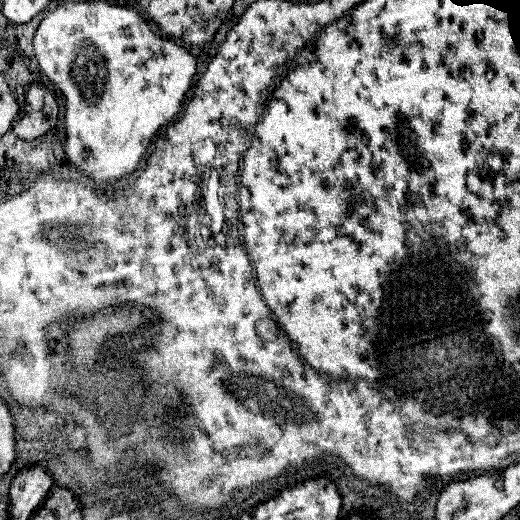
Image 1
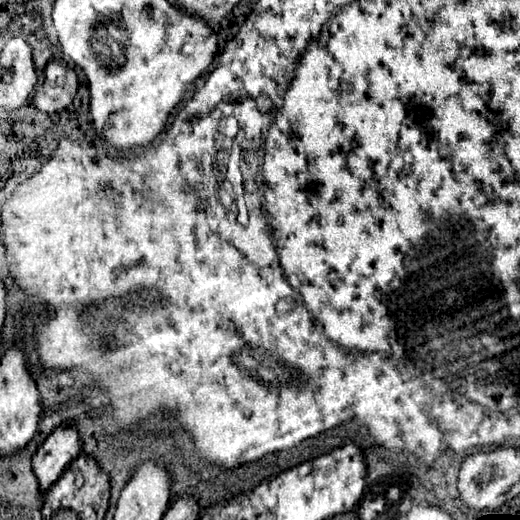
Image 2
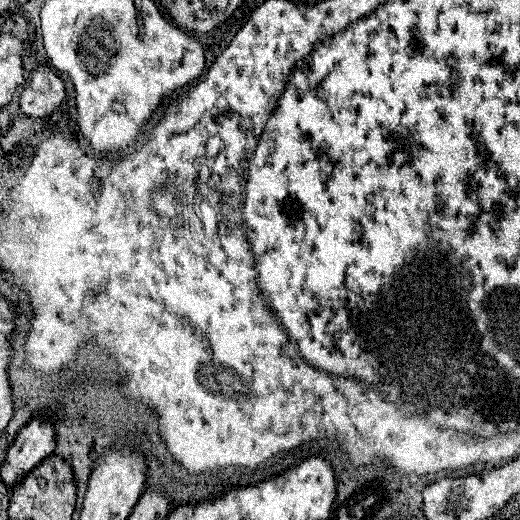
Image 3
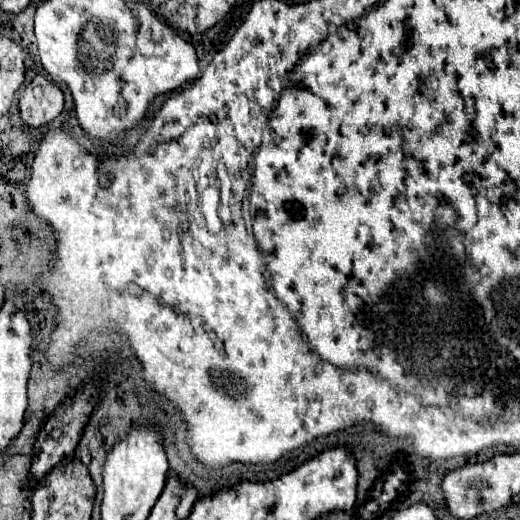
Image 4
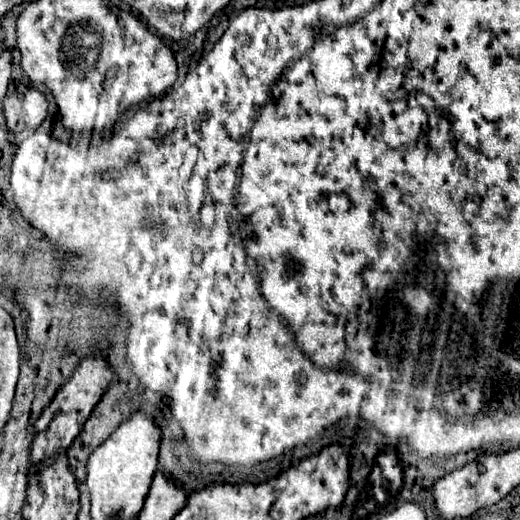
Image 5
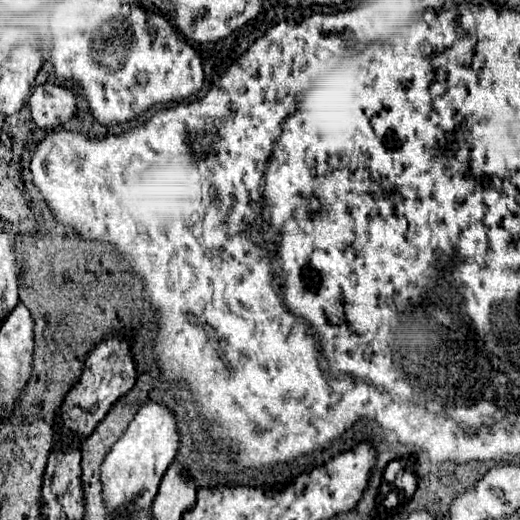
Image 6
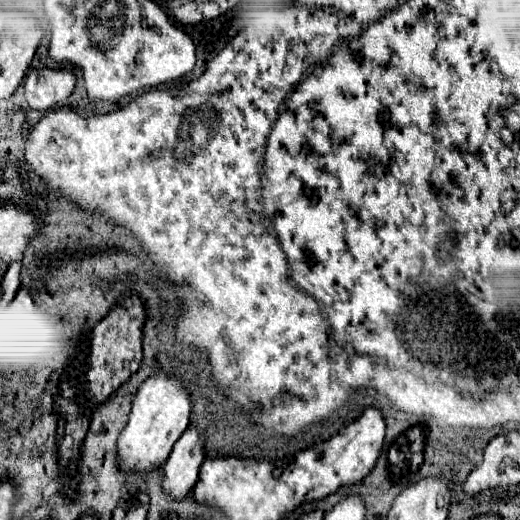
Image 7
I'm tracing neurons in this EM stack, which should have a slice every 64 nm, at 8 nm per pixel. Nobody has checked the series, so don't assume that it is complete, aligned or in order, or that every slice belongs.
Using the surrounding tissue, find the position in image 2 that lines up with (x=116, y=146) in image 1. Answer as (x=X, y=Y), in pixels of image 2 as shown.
(x=135, y=124)

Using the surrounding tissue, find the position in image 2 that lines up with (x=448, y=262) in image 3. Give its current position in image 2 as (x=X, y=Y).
(x=472, y=232)

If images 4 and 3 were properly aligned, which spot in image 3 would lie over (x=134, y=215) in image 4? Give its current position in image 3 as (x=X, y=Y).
(x=131, y=207)

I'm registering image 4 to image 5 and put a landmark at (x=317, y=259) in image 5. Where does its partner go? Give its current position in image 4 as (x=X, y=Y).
(x=333, y=251)

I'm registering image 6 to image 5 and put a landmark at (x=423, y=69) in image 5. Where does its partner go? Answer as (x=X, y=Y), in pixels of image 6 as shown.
(x=449, y=86)

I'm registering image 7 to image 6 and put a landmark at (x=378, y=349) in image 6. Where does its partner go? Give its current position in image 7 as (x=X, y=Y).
(x=378, y=327)

